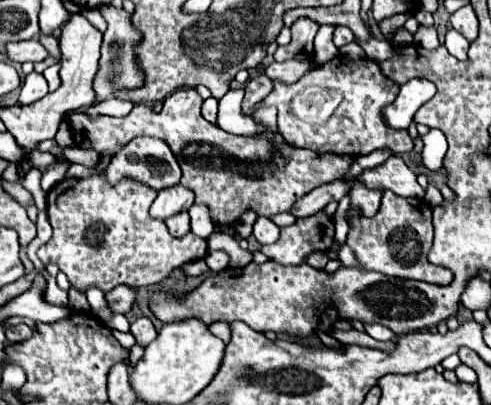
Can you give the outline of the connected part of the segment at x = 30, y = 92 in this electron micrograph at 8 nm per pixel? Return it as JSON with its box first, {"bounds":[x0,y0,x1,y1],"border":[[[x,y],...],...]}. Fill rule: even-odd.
{"bounds":[18,73,48,105],"border":[[[30,73],[22,85],[20,97],[18,97],[18,105],[30,105],[34,101],[38,101],[40,97],[44,97],[48,93],[48,83],[42,75],[38,73]]]}

